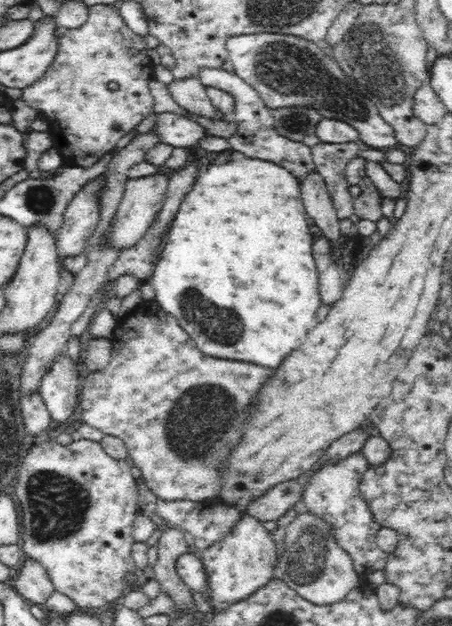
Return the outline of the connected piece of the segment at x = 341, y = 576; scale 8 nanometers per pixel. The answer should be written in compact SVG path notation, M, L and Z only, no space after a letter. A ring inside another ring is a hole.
M300 513L284 531L284 552L273 570L273 578L280 577L302 598L322 606L344 600L350 591L362 585L364 579L354 570L352 557L342 550L333 536L333 527L324 518Z

